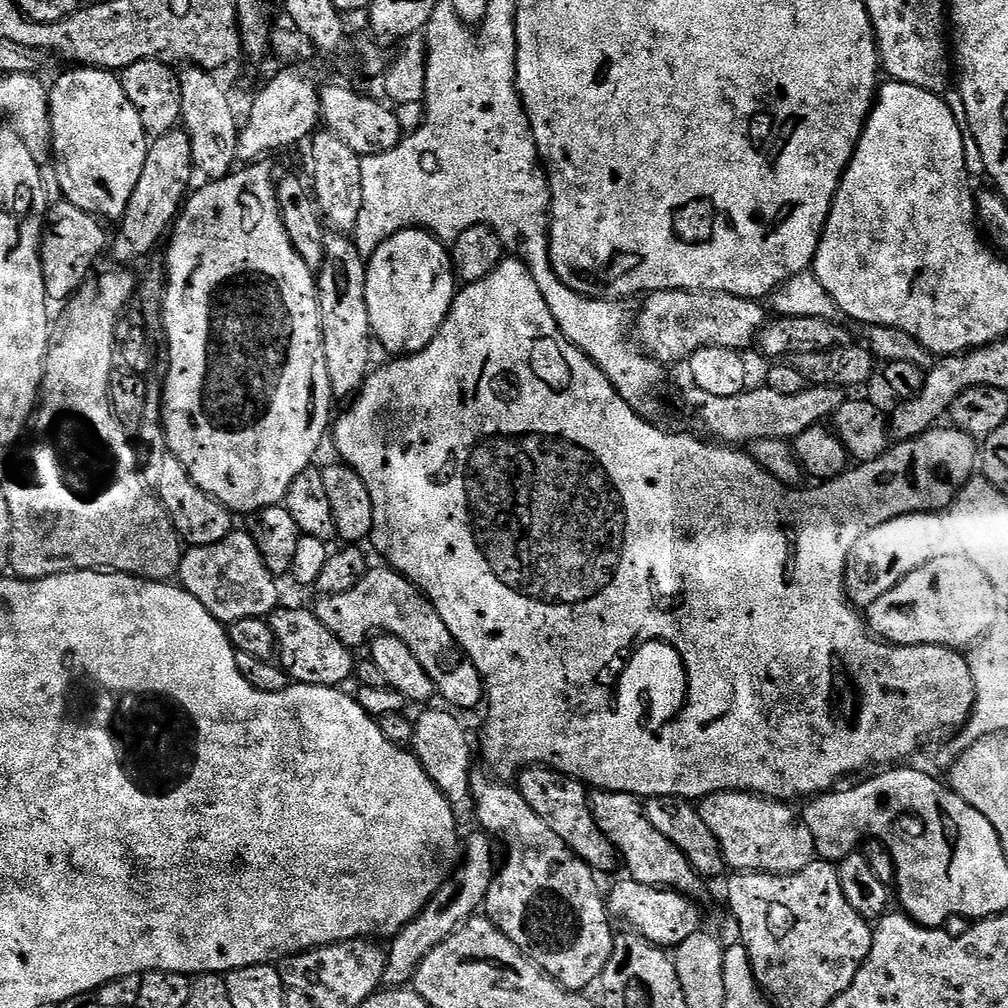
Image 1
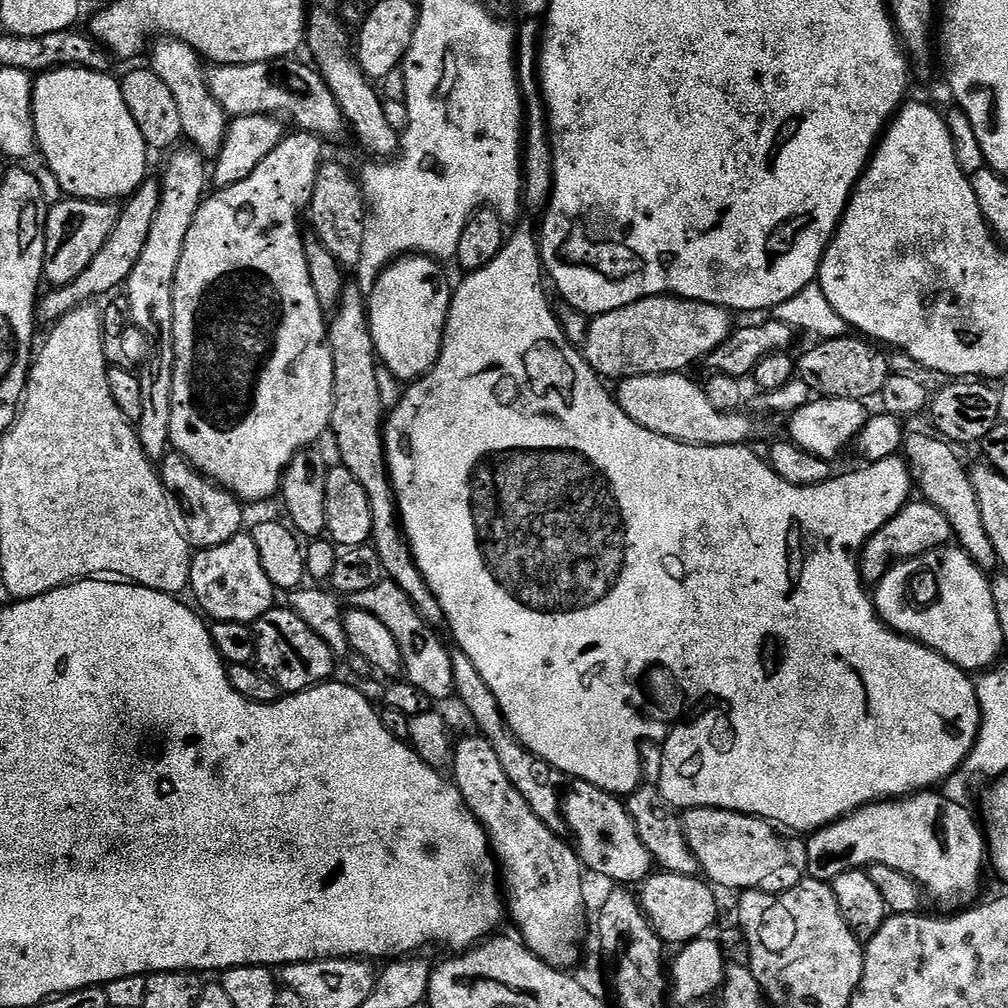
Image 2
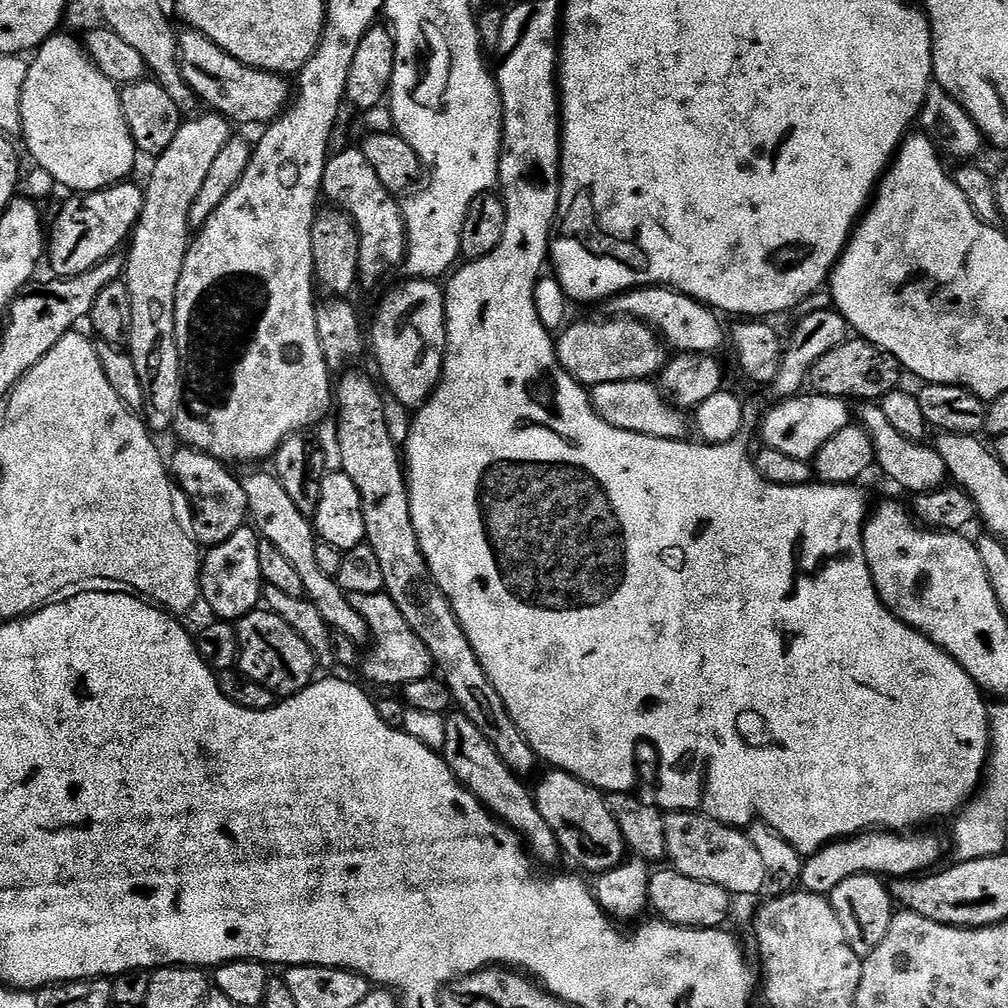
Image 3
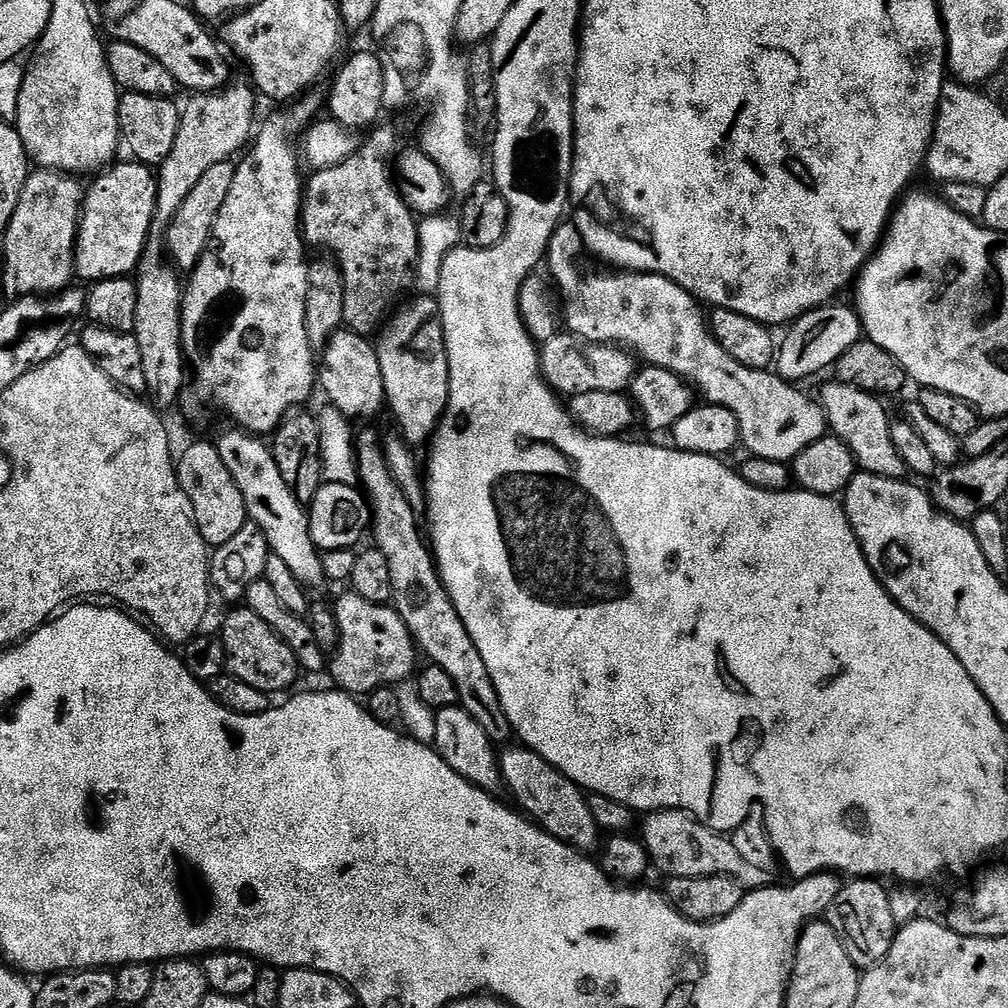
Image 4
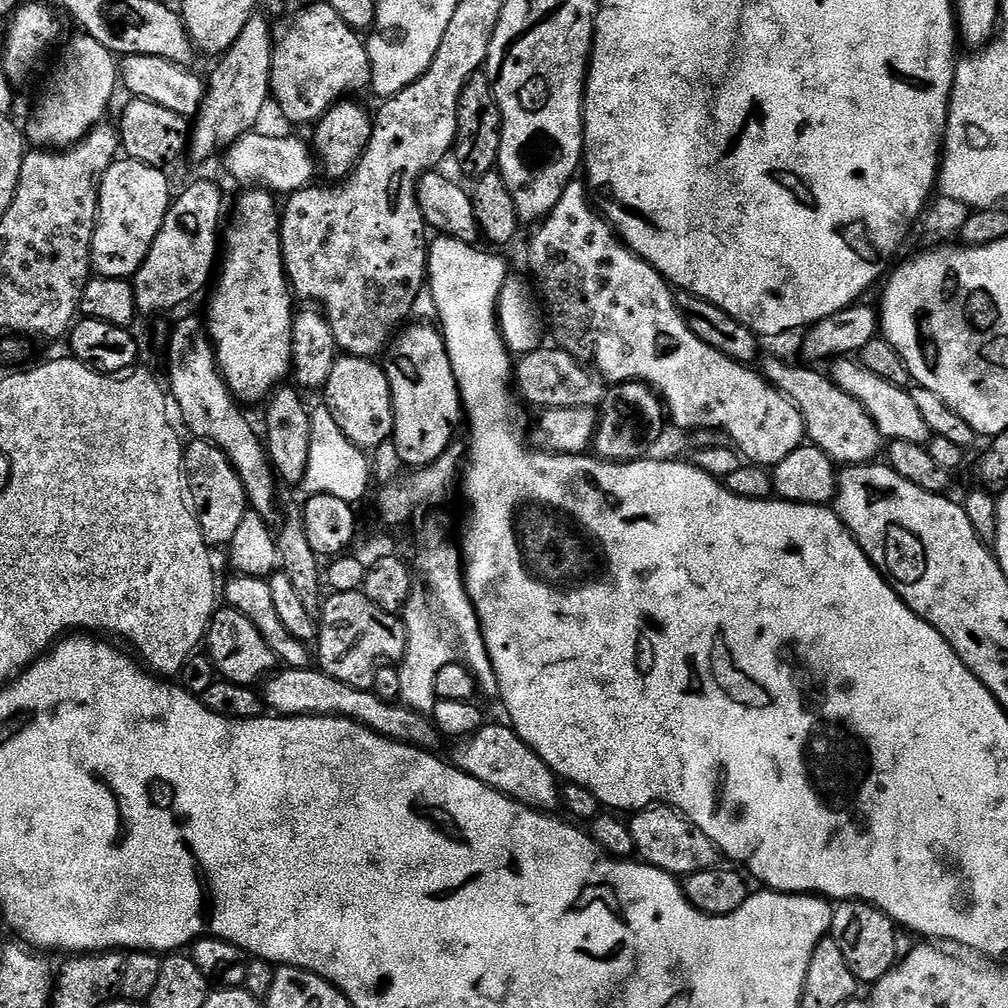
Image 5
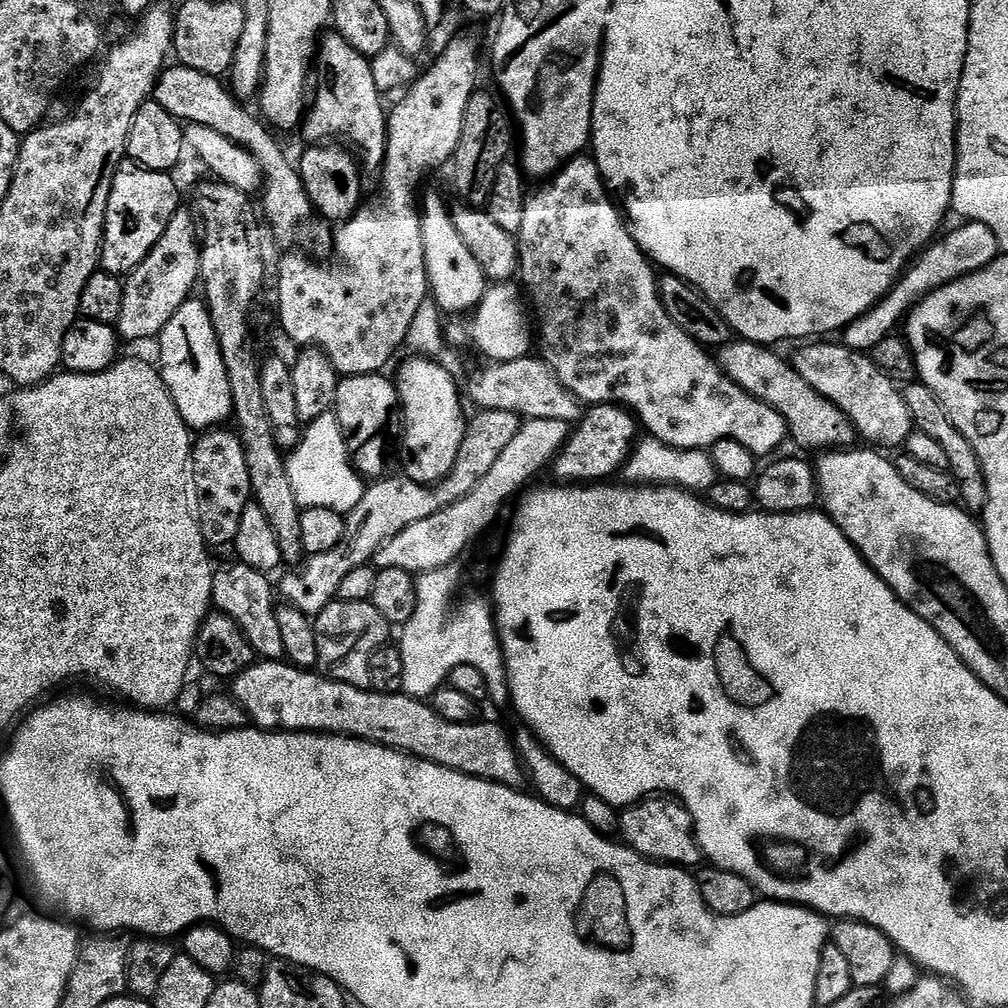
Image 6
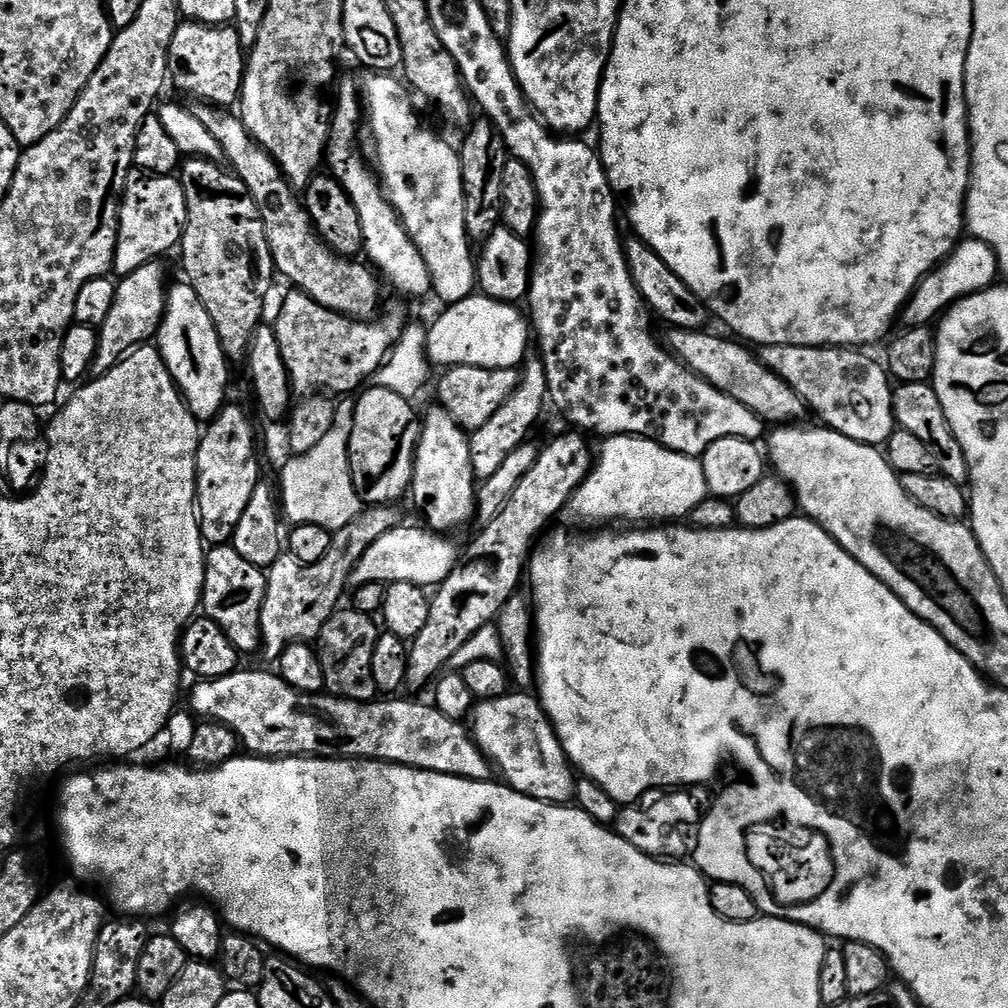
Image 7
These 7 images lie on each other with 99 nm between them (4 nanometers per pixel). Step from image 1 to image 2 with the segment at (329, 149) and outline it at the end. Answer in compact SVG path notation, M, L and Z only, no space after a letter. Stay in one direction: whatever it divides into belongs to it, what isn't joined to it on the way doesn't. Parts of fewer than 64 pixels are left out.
M321 163L314 190L312 191L311 231L334 254L334 258L345 270L355 270L362 258L362 238L366 219L364 189L355 175L351 176L340 164Z

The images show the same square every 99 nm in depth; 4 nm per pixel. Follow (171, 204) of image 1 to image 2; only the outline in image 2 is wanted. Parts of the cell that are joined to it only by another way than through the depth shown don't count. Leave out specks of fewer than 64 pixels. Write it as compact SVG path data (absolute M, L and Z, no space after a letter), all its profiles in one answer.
M149 178L141 184L139 190L137 192L133 192L131 196L127 197L126 203L123 207L120 208L120 217L118 218L118 222L114 226L114 230L110 234L110 238L106 243L102 246L102 250L98 250L98 254L94 254L94 262L90 262L90 266L86 270L82 270L82 274L78 274L78 278L74 278L74 282L70 282L69 284L62 284L56 287L53 287L52 292L45 291L43 295L39 297L38 300L38 316L41 321L48 320L47 322L55 322L61 320L66 314L70 314L70 310L74 310L75 308L79 308L80 305L86 304L92 301L95 301L95 296L104 296L107 297L109 294L107 292L112 292L115 288L123 289L125 285L128 283L128 279L130 278L130 270L134 270L134 265L138 262L138 257L142 254L142 249L146 246L146 238L150 235L150 225L154 223L154 214L158 214L158 202L160 201L160 185L157 183L155 179Z

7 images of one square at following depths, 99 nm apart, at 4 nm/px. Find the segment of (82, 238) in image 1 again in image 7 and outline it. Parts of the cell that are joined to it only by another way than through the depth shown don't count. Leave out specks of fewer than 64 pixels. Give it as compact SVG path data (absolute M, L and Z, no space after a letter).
M129 175L123 181L124 197L119 197L118 200L116 249L112 267L115 275L120 278L130 275L146 264L157 261L160 255L170 248L175 249L181 243L181 229L184 227L186 218L186 197L175 175L135 175L132 177Z

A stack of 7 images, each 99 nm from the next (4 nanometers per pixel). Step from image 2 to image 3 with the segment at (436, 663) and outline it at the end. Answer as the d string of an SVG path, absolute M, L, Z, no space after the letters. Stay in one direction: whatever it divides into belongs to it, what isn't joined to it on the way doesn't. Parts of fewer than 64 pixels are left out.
M384 592L378 594L354 594L350 597L354 610L364 619L368 627L372 649L363 657L364 676L372 684L389 684L399 689L410 682L418 682L418 678L433 675L434 665L430 658L430 650L414 630L410 630L410 622L402 618L402 610Z

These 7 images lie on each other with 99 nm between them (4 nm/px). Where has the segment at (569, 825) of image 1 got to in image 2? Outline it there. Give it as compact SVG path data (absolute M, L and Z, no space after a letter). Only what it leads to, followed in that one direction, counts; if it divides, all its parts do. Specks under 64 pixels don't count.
M459 650L452 652L452 665L454 666L454 686L456 687L455 699L460 699L464 703L465 710L472 715L472 720L476 723L475 731L484 736L486 742L490 742L490 746L494 746L494 754L498 754L498 762L502 765L506 778L510 778L514 790L518 790L518 794L522 794L522 798L526 798L530 810L534 810L534 814L538 814L538 818L542 818L542 822L546 822L546 826L550 826L550 830L563 833L566 825L562 807L562 792L561 789L556 789L560 780L562 781L562 774L554 766L550 766L550 762L538 758L529 748L522 746L522 742L512 733L498 706L498 698L494 698L494 690L490 690L490 686L486 686L482 674L478 674L474 662L470 662L470 658L466 658L464 652Z

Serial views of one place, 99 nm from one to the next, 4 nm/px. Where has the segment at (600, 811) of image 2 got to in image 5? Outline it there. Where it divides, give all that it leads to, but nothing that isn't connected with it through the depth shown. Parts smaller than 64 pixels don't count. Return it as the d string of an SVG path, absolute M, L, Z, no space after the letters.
M485 723L483 728L477 728L471 736L461 739L457 744L460 745L450 755L451 763L466 774L478 778L478 782L517 800L527 808L553 810L561 807L562 788L556 773L507 723Z

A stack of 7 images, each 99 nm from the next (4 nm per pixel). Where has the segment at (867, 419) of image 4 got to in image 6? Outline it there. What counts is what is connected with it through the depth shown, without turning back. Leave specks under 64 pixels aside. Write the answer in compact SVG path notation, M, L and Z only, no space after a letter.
M743 338L733 339L731 344L719 349L718 363L725 376L742 386L746 394L758 398L758 402L766 402L766 406L782 414L791 443L796 443L800 448L819 450L848 450L857 443L856 428L850 418L846 418L846 414L830 402L830 398L822 398L822 394L818 394L818 390L814 390L814 386L810 386L798 370L794 370L792 363L783 360L769 345Z

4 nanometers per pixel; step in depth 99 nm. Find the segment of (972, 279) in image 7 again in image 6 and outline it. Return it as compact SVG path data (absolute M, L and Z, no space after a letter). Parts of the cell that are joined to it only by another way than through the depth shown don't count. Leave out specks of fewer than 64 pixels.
M973 220L961 223L961 225L961 228L956 228L953 232L945 231L939 239L929 244L923 252L917 255L907 271L897 280L891 292L880 300L876 307L871 308L843 329L842 343L845 348L865 354L871 353L872 348L878 346L878 342L882 342L882 338L893 335L899 329L896 328L899 324L901 327L908 313L928 293L946 286L952 280L962 278L966 274L974 274L990 266L990 262L1001 255L1000 246L994 238L994 230L990 230L990 226Z

